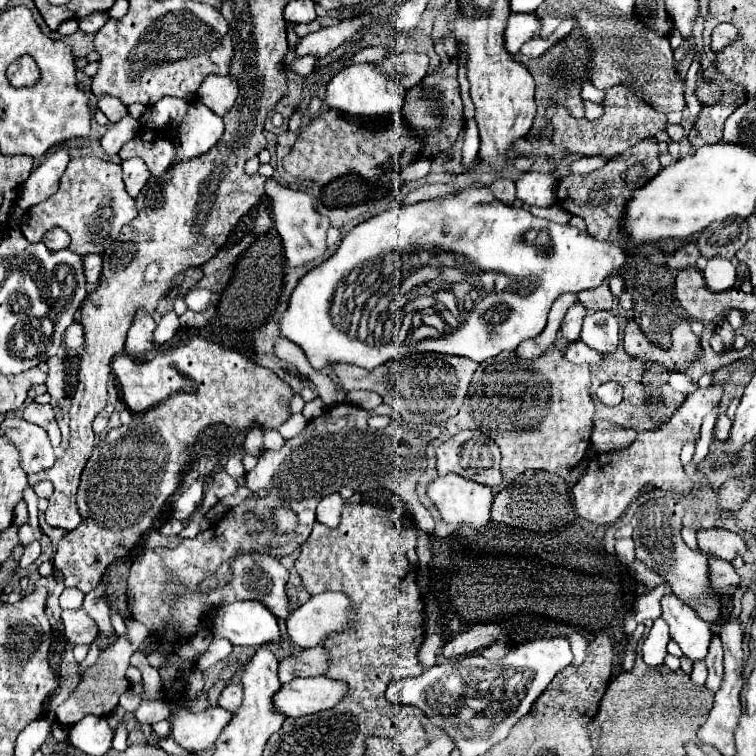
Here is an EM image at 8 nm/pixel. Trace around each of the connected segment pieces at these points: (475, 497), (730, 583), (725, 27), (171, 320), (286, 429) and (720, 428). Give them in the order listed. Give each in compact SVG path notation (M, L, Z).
M446 475L428 485L428 497L448 525L480 529L490 523L494 495L486 485L470 483L460 475Z
M710 559L710 583L714 591L720 591L724 587L738 587L740 577L734 571L732 563L726 563L722 559Z
M721 23L712 32L711 48L717 48L719 52L725 46L732 44L739 37L738 30L729 23Z
M174 311L166 313L160 317L158 321L158 327L154 331L154 341L156 343L166 343L168 339L174 337L174 333L180 329L180 321L178 321L178 315Z
M292 415L282 427L278 427L278 433L280 433L284 439L292 439L292 437L300 435L306 425L308 425L308 421L306 421L304 415Z
M718 413L716 417L716 425L714 425L714 437L718 441L726 441L726 435L730 433L730 427L732 427L732 421L726 413Z

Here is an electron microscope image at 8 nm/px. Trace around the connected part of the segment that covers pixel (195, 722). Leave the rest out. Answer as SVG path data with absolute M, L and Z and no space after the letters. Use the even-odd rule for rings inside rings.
M169 701L168 706L172 712L168 717L172 723L172 739L186 753L202 753L212 749L230 719L230 711L222 707L190 713L178 701Z

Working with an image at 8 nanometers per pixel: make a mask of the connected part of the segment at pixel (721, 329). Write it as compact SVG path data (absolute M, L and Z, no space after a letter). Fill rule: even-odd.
M722 319L720 323L718 323L718 327L716 327L716 333L724 339L724 343L726 343L726 349L724 349L724 353L730 349L730 343L732 343L732 337L734 337L734 333L732 333L732 327L730 327L730 323L726 321L726 319Z

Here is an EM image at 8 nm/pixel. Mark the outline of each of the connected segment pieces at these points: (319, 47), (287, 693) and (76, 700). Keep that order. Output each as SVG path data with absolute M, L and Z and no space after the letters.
M362 11L360 15L352 17L352 19L344 19L338 25L332 27L324 27L316 33L310 33L302 39L298 39L294 55L296 57L304 57L304 55L314 55L314 57L326 57L328 53L332 53L336 47L340 47L344 41L348 41L360 27L368 25L372 21L368 11Z
M330 677L292 679L278 691L274 703L288 717L302 717L336 707L346 693L348 685Z
M131 618L125 622L127 628L127 637L120 637L114 647L106 649L100 659L84 673L84 677L80 679L78 687L70 693L70 697L58 705L56 709L56 721L62 725L70 725L76 723L78 719L82 719L82 715L108 715L118 707L118 697L130 687L130 681L126 679L126 669L128 669L128 659L132 655L134 649L138 649L142 645L142 641L146 639L148 631L142 623L138 623L135 619Z

